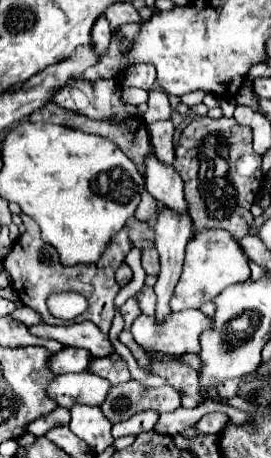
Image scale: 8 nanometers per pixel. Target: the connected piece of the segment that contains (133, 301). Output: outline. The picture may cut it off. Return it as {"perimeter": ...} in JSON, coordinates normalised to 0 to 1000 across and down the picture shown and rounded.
{"perimeter":[[[476,648],[476,653],[461,657],[461,666],[446,670],[446,683],[454,683],[454,692],[461,692],[461,718],[476,718],[483,705],[520,688],[520,675],[506,670],[506,648]]]}

